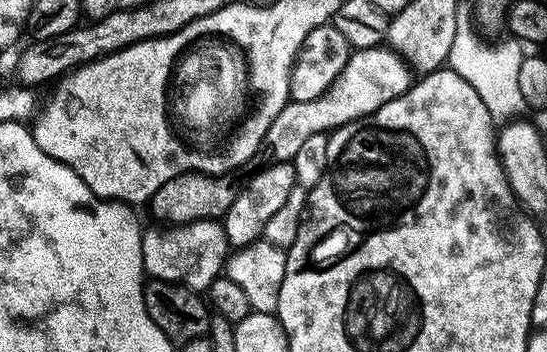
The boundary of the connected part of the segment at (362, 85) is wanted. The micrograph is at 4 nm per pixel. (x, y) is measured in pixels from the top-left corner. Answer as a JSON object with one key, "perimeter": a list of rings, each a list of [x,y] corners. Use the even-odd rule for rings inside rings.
{"perimeter":[[[387,46],[375,48],[357,48],[351,53],[338,76],[318,98],[310,98],[310,102],[292,100],[281,108],[270,122],[270,130],[262,138],[258,150],[242,162],[242,166],[223,172],[221,176],[209,176],[198,172],[183,172],[171,178],[158,190],[146,204],[156,220],[164,226],[190,224],[199,220],[220,220],[235,199],[242,194],[244,188],[264,168],[272,164],[292,161],[294,154],[313,134],[333,133],[363,116],[377,112],[386,102],[398,98],[414,83],[414,72],[407,61]]]}

